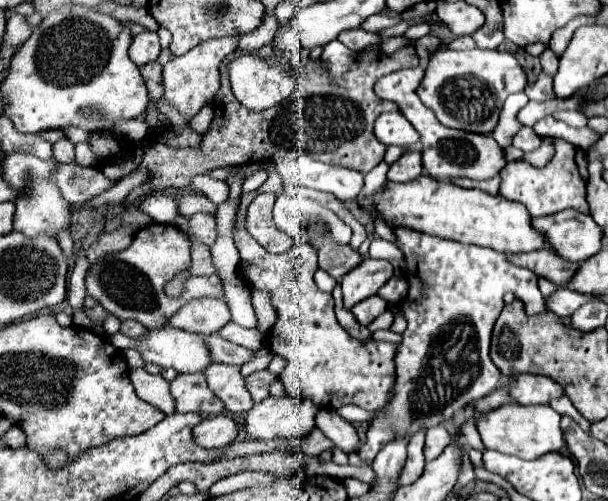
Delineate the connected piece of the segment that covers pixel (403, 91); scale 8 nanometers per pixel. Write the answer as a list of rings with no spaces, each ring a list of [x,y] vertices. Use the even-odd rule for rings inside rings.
[[[423,67],[413,69],[401,69],[397,73],[385,75],[377,81],[375,93],[380,99],[395,101],[399,111],[409,119],[409,123],[419,131],[421,143],[423,143],[423,165],[425,171],[437,179],[447,177],[467,177],[467,179],[491,179],[505,167],[505,153],[497,145],[497,141],[491,135],[477,135],[477,133],[465,133],[461,129],[445,127],[437,121],[433,111],[429,111],[421,99],[417,97],[415,89],[419,87],[423,79]]]

